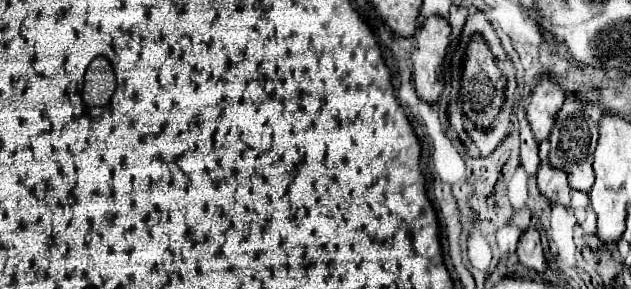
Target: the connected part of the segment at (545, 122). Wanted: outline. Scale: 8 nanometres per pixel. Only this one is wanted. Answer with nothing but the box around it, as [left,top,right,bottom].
[526,79,566,141]

